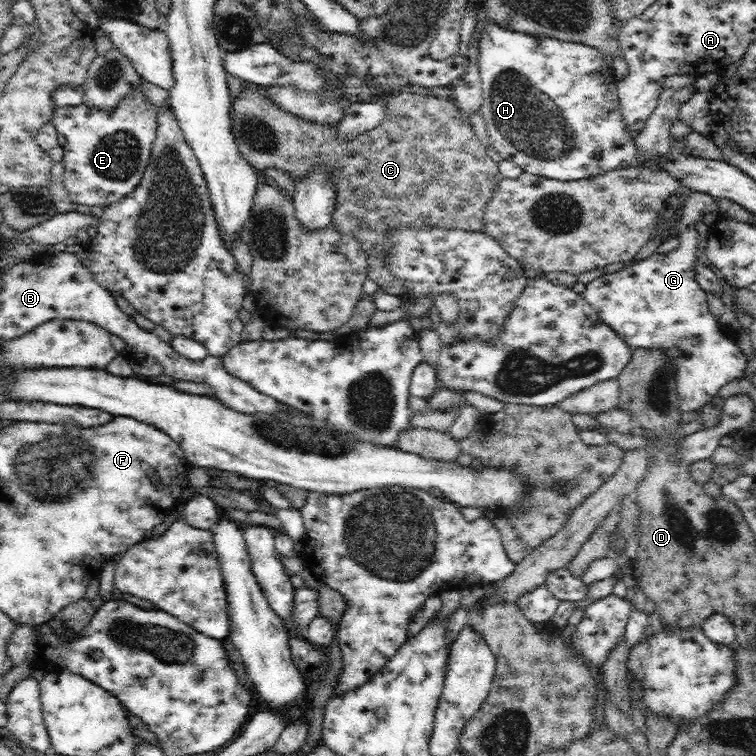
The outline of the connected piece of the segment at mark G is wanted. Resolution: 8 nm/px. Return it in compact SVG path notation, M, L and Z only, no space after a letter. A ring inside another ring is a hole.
M694 225L689 226L679 234L679 246L674 250L666 254L654 253L650 258L629 265L619 272L601 275L588 283L582 293L586 302L598 311L600 319L616 331L616 335L620 336L630 349L662 349L672 357L672 363L676 363L680 407L684 412L697 412L712 402L715 394L724 385L744 376L748 364L748 359L736 344L736 334L720 324L710 312L705 290L695 279L699 237ZM690 338L696 338L698 344L693 344Z

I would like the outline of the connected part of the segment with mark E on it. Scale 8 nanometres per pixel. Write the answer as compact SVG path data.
M141 88L132 90L112 110L78 106L54 108L50 124L66 137L64 158L64 187L70 201L77 205L108 207L132 194L150 164L152 146L158 128L158 108Z

